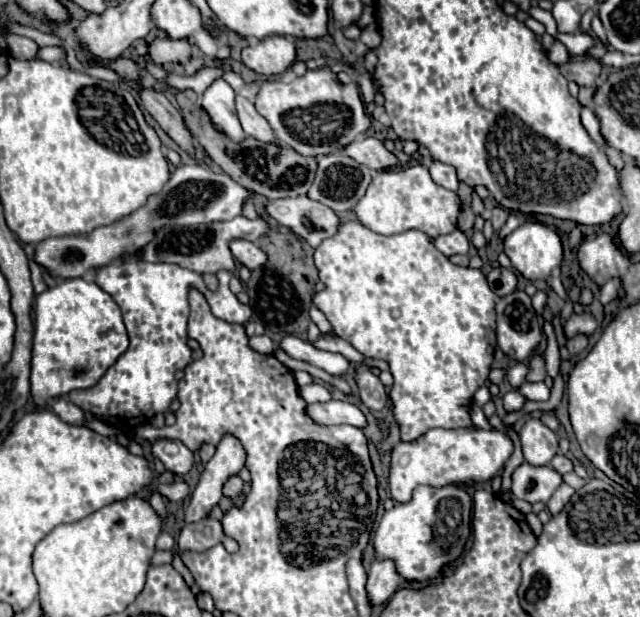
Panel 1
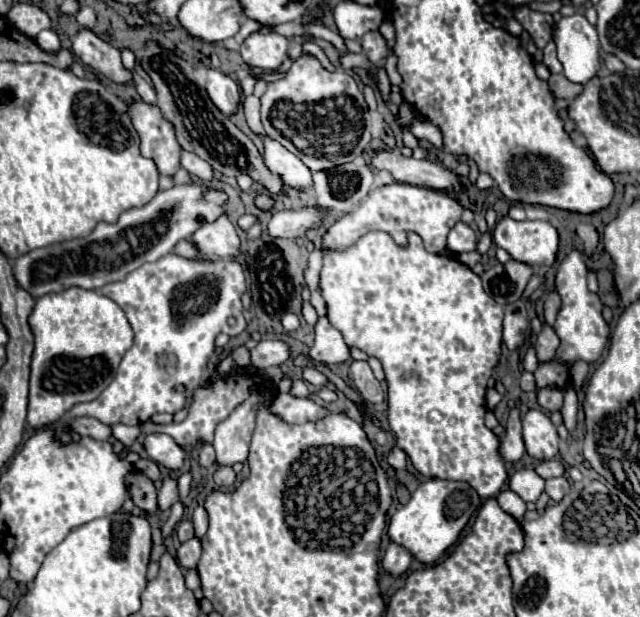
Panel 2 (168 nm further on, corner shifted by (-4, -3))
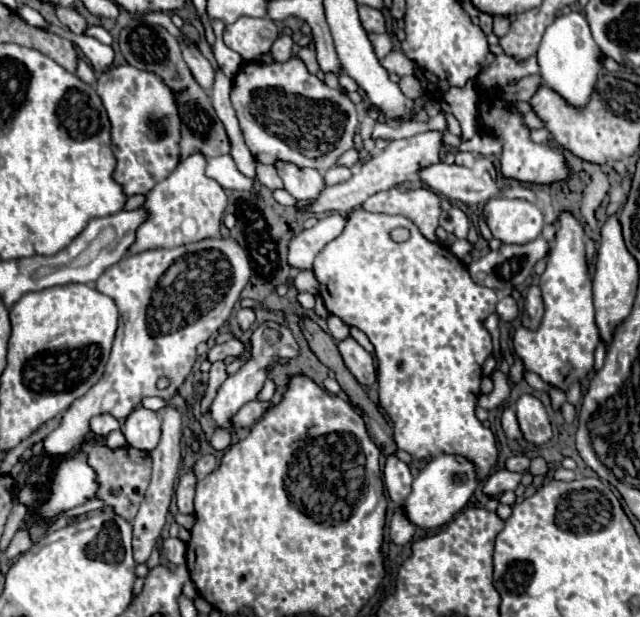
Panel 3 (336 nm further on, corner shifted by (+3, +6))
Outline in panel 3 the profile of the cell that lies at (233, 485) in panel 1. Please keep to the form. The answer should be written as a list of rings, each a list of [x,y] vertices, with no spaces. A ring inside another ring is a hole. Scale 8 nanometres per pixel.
[[[202,455],[202,457],[196,461],[196,465],[194,465],[194,473],[196,473],[198,479],[202,479],[202,477],[206,477],[208,473],[212,473],[216,467],[218,467],[218,461],[216,461],[214,455]]]

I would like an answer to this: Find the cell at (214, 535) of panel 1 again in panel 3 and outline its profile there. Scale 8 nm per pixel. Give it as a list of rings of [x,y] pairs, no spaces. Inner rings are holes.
[[[164,539],[164,555],[170,563],[182,565],[186,563],[186,543],[182,539]]]

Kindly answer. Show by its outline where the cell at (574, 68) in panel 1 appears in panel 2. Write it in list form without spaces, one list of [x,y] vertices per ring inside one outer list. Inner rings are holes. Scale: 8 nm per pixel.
[[[553,74],[553,76],[549,76],[547,84],[549,84],[551,94],[553,94],[555,98],[563,98],[563,100],[573,100],[573,98],[575,98],[577,94],[581,94],[581,90],[583,90],[583,86],[569,82],[563,74]]]

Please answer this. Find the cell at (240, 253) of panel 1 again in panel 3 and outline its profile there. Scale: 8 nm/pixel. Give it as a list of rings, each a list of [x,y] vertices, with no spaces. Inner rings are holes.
[[[194,153],[186,161],[180,161],[172,175],[168,175],[148,193],[144,205],[150,209],[150,221],[140,225],[138,241],[134,243],[134,249],[130,249],[130,255],[150,247],[178,247],[220,235],[226,209],[226,193],[214,179],[204,175],[204,169],[204,155]]]

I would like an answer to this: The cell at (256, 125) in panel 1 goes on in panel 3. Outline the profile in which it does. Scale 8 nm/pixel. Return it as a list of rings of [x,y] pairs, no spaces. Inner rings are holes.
[[[274,161],[274,167],[284,183],[284,189],[298,201],[312,201],[324,189],[322,175],[316,169],[298,167],[290,161]]]

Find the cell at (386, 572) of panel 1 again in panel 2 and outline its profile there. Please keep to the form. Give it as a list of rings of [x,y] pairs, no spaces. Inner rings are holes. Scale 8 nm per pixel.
[[[391,542],[387,546],[385,558],[383,558],[383,568],[387,572],[391,572],[393,576],[399,576],[399,574],[403,574],[409,568],[411,560],[413,560],[413,556],[403,546],[397,546],[395,542]]]

